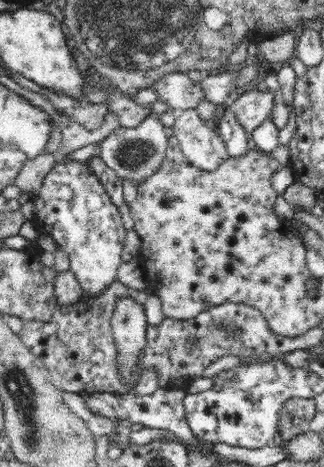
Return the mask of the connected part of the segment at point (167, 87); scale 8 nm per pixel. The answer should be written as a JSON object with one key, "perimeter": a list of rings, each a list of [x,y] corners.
{"perimeter":[[[173,72],[163,76],[153,84],[158,98],[168,106],[183,110],[196,109],[205,98],[201,81],[193,81],[187,74]]]}

